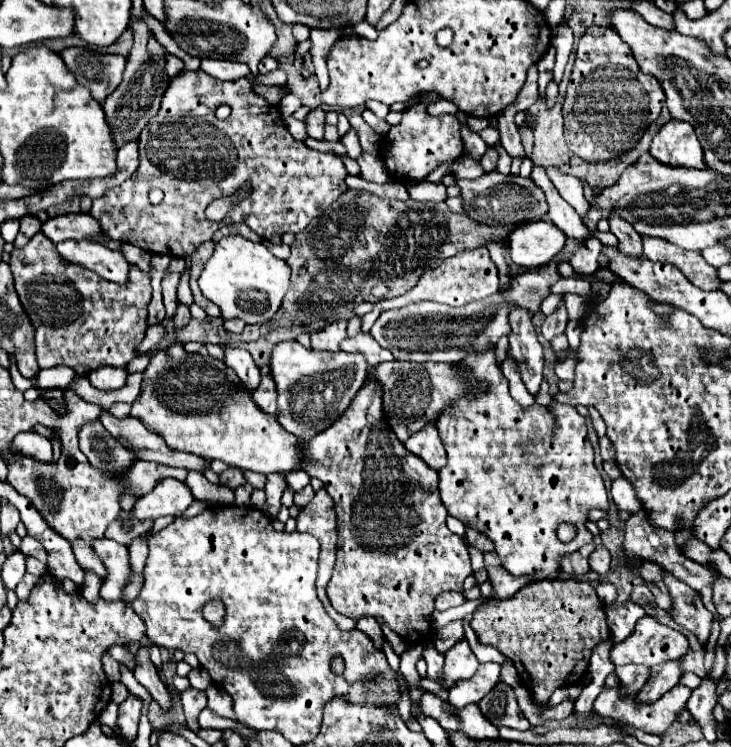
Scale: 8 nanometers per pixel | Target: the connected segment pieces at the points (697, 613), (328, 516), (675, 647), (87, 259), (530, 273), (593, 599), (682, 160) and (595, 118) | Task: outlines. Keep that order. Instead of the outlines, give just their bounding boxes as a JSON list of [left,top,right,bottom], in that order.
[[663,570,713,646],[297,488,355,630],[611,616,689,668],[57,240,131,284],[503,238,587,314],[471,577,609,706],[651,120,707,168],[563,28,665,164]]

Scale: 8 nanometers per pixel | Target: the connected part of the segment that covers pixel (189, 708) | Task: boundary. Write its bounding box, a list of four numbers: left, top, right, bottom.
[181,688,207,728]

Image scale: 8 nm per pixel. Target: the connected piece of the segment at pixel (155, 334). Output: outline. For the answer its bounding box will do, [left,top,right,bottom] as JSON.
[135,324,164,356]

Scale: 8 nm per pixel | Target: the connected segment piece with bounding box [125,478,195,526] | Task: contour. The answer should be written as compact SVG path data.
M167 478L155 486L149 494L141 496L139 502L135 502L135 510L131 510L131 516L125 516L125 526L129 526L131 520L155 520L159 516L181 516L187 506L193 502L193 494L183 482L175 482L173 478Z

